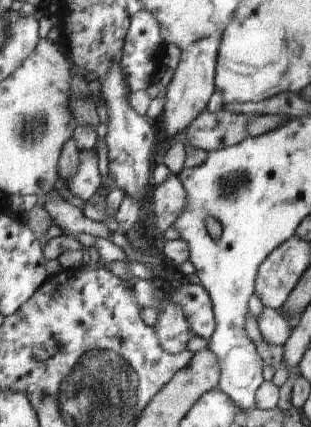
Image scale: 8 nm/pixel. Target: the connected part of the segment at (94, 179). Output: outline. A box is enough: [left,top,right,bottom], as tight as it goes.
[70,148,100,202]

